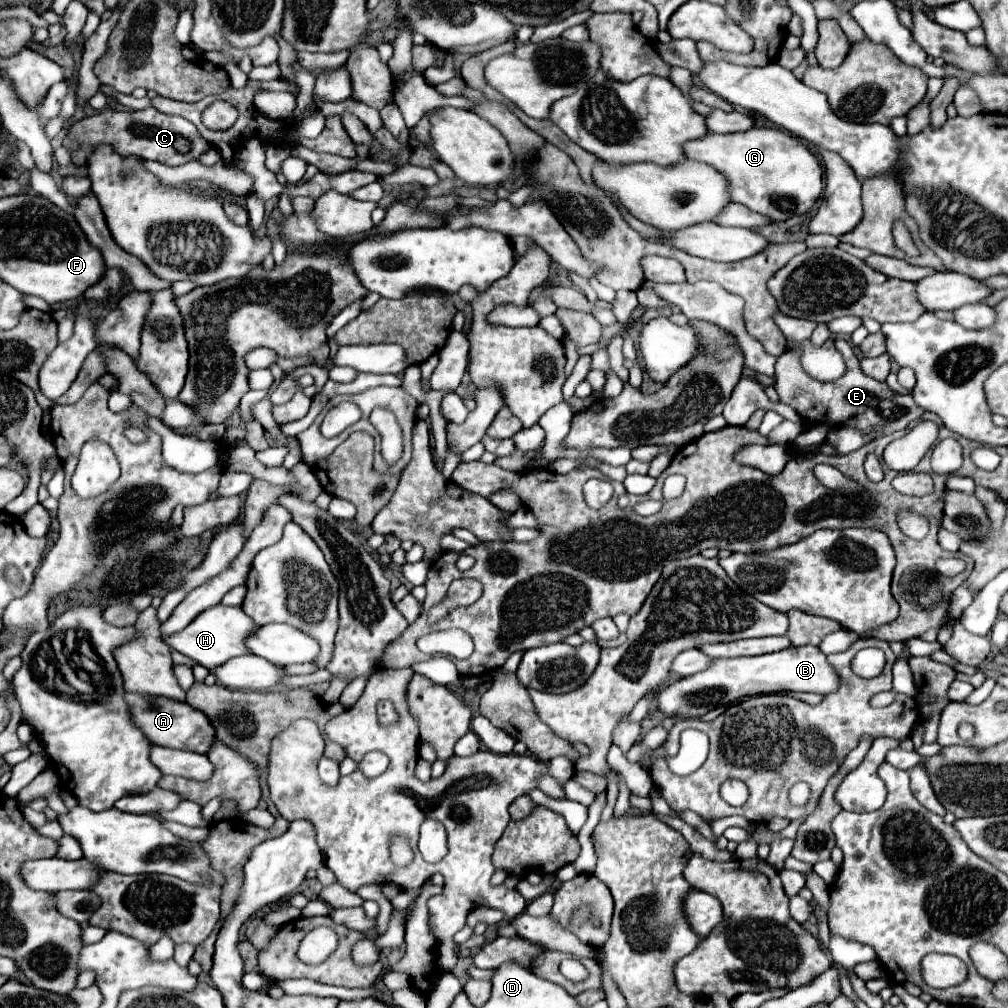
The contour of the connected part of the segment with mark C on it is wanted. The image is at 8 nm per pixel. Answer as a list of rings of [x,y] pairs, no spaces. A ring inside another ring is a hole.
[[[106,108],[94,116],[86,116],[78,120],[76,124],[72,124],[68,130],[68,136],[80,144],[80,150],[72,152],[72,162],[76,166],[86,164],[86,158],[90,156],[96,144],[110,144],[114,146],[116,152],[120,152],[120,156],[136,154],[144,160],[156,160],[168,166],[182,166],[186,162],[198,160],[200,154],[204,154],[210,148],[210,144],[200,136],[200,132],[196,130],[192,122],[178,116],[166,116],[158,112],[156,108],[146,108],[140,112],[134,112],[134,110],[118,112],[118,110]]]

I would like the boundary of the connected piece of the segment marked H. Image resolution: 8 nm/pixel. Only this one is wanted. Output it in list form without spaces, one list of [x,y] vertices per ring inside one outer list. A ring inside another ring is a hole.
[[[216,604],[214,608],[208,608],[204,612],[200,612],[184,630],[172,634],[172,636],[164,636],[164,642],[172,648],[182,652],[184,656],[192,658],[194,662],[202,664],[204,668],[212,670],[218,664],[224,664],[226,660],[234,658],[234,656],[242,656],[246,654],[246,646],[244,646],[244,638],[252,634],[256,626],[252,624],[250,618],[246,618],[246,614],[242,612],[242,608],[234,608],[234,606],[224,606],[224,604]]]

